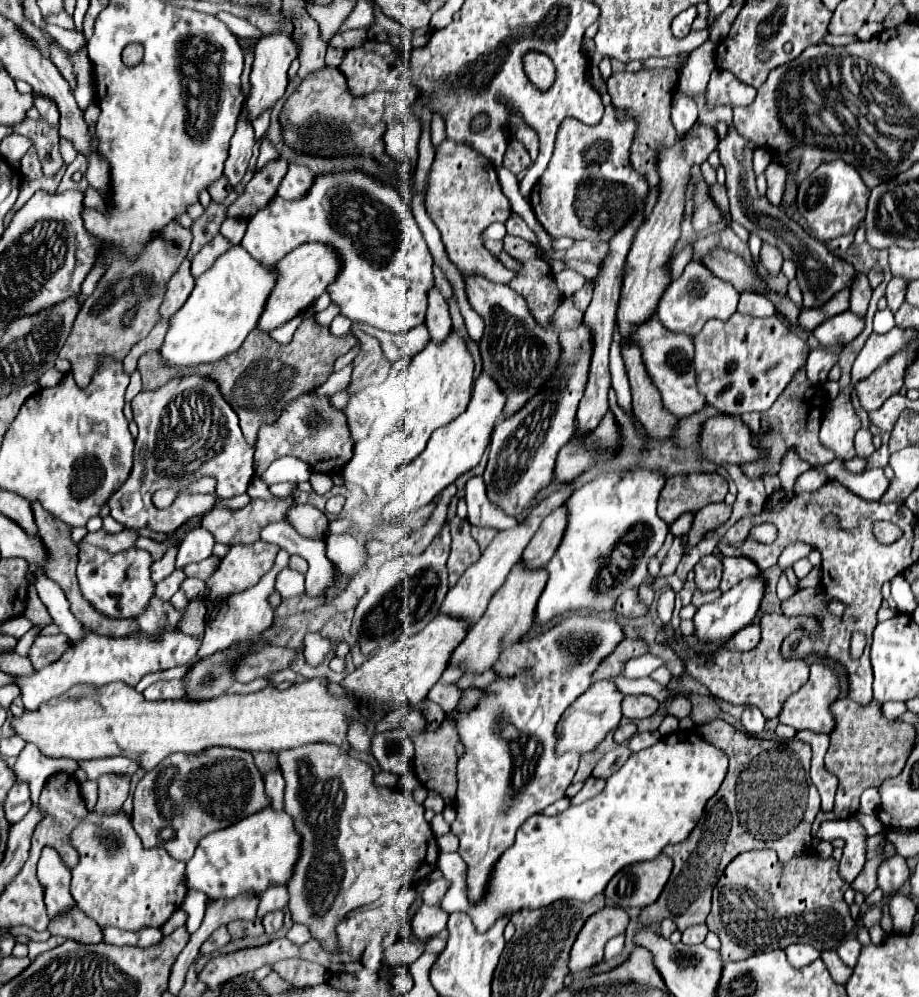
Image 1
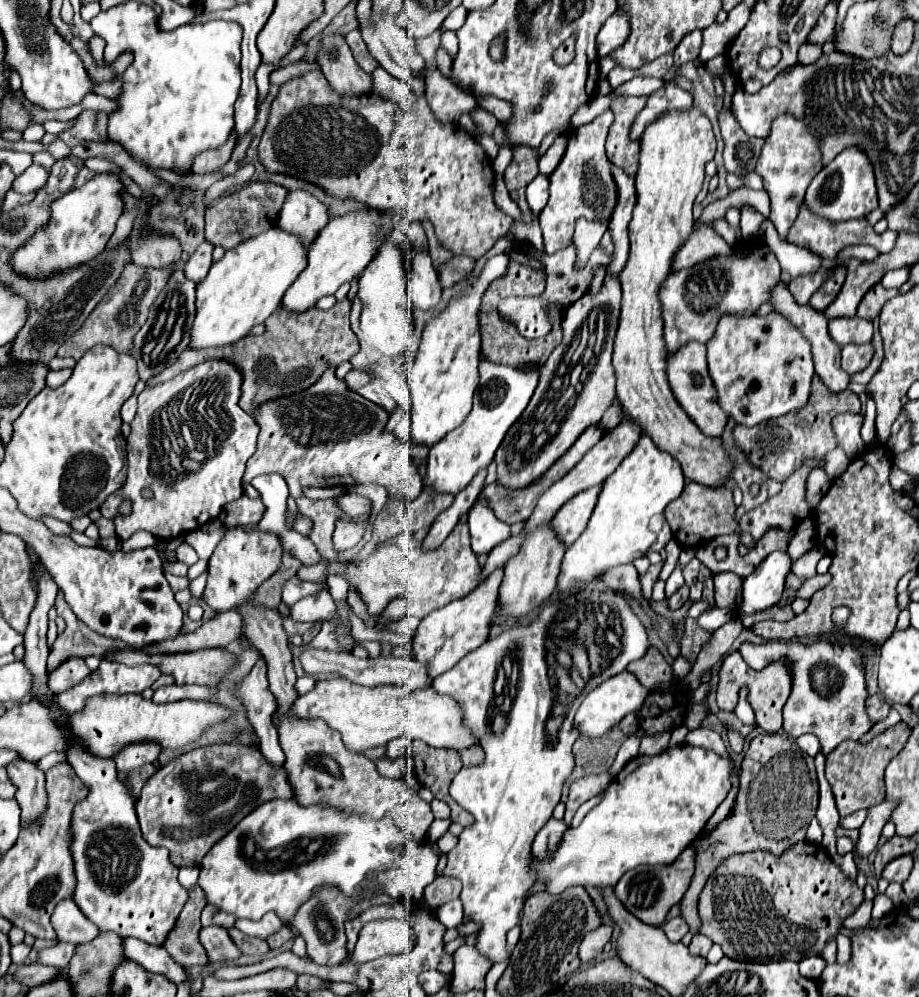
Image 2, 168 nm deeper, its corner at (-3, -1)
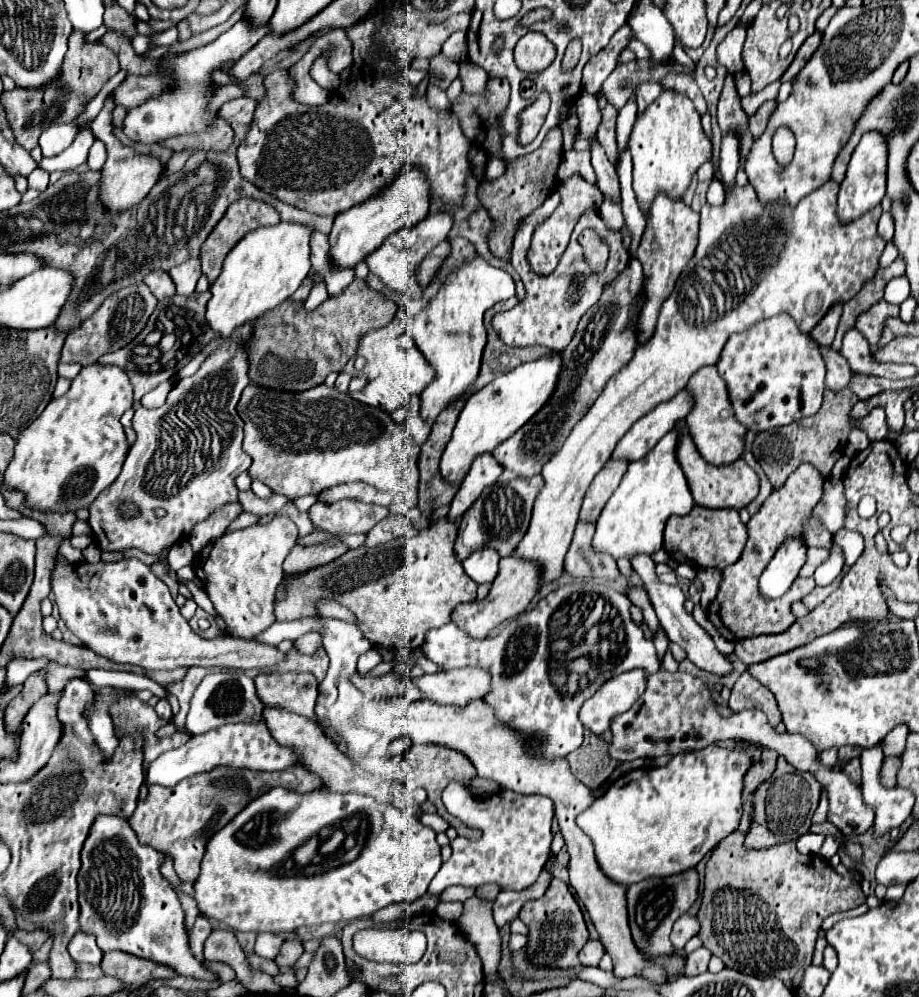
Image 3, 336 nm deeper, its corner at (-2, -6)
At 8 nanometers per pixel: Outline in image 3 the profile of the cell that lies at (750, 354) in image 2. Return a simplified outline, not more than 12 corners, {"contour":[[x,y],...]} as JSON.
{"contour":[[785,313],[731,335],[717,371],[751,431],[821,407],[819,345]]}

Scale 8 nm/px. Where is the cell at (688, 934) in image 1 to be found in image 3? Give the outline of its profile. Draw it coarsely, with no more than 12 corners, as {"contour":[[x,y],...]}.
{"contour":[[695,949],[685,963],[685,975],[701,975],[707,971],[711,953]]}

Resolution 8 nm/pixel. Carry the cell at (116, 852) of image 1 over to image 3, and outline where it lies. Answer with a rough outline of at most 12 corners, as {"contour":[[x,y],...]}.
{"contour":[[127,819],[81,849],[79,925],[201,981],[185,911]]}

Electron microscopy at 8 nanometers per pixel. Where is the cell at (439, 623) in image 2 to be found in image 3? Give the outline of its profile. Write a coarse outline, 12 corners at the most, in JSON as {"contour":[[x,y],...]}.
{"contour":[[501,559],[485,601],[453,611],[457,627],[487,637],[539,593],[541,567]]}

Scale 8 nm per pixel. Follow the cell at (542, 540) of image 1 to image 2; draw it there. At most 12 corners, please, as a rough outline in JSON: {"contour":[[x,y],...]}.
{"contour":[[600,486],[576,494],[550,526],[564,548],[574,544],[594,510]]}

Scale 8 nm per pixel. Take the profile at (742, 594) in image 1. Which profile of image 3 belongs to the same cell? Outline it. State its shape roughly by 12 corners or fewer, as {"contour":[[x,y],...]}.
{"contour":[[787,537],[759,581],[781,597],[807,561],[801,537]]}

